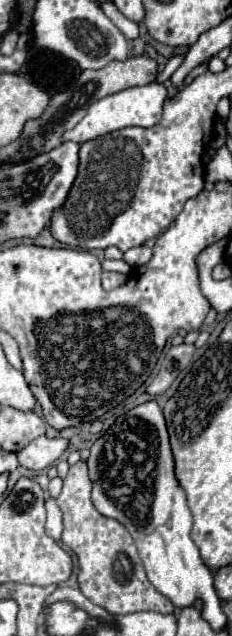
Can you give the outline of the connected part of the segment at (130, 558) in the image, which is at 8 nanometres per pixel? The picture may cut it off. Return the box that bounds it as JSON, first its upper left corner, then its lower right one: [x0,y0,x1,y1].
[57,460,175,616]

